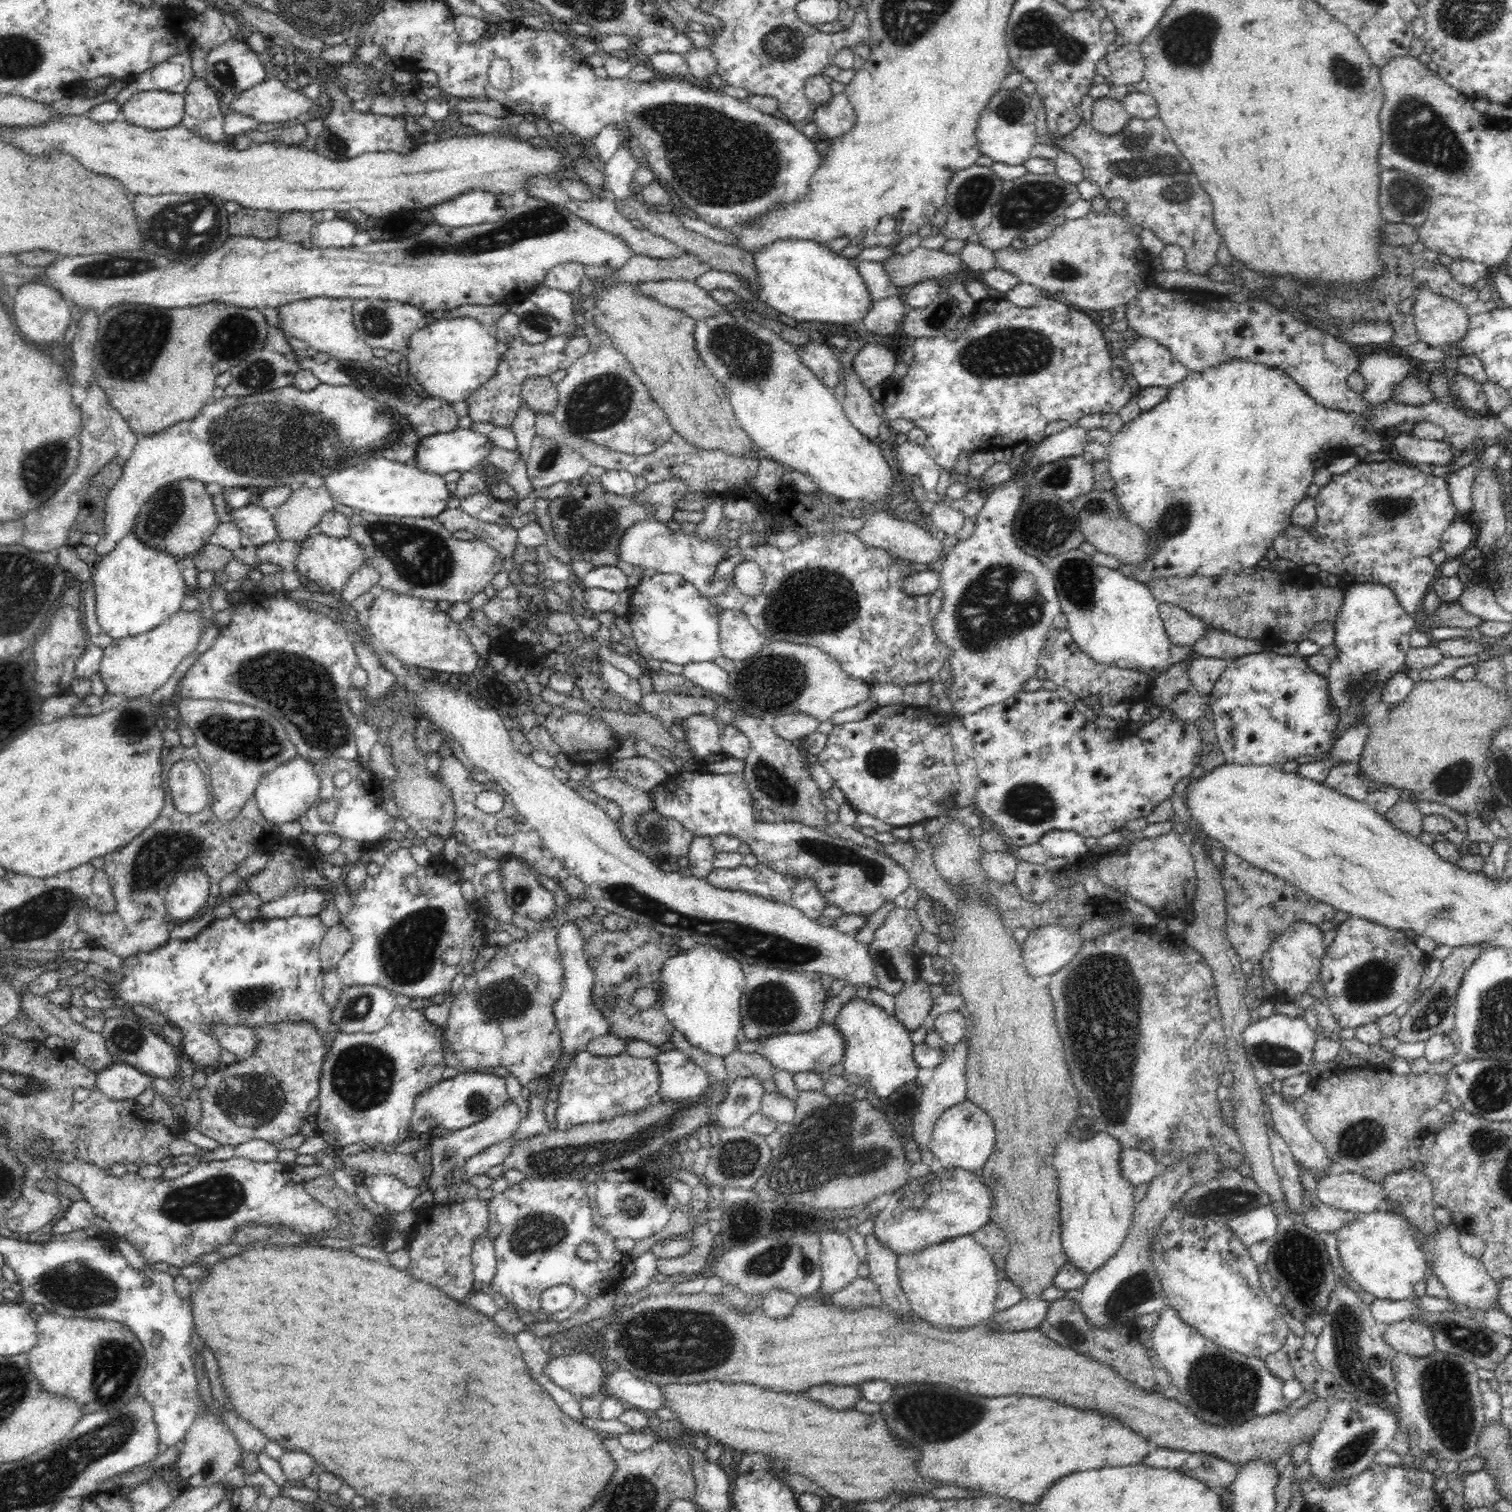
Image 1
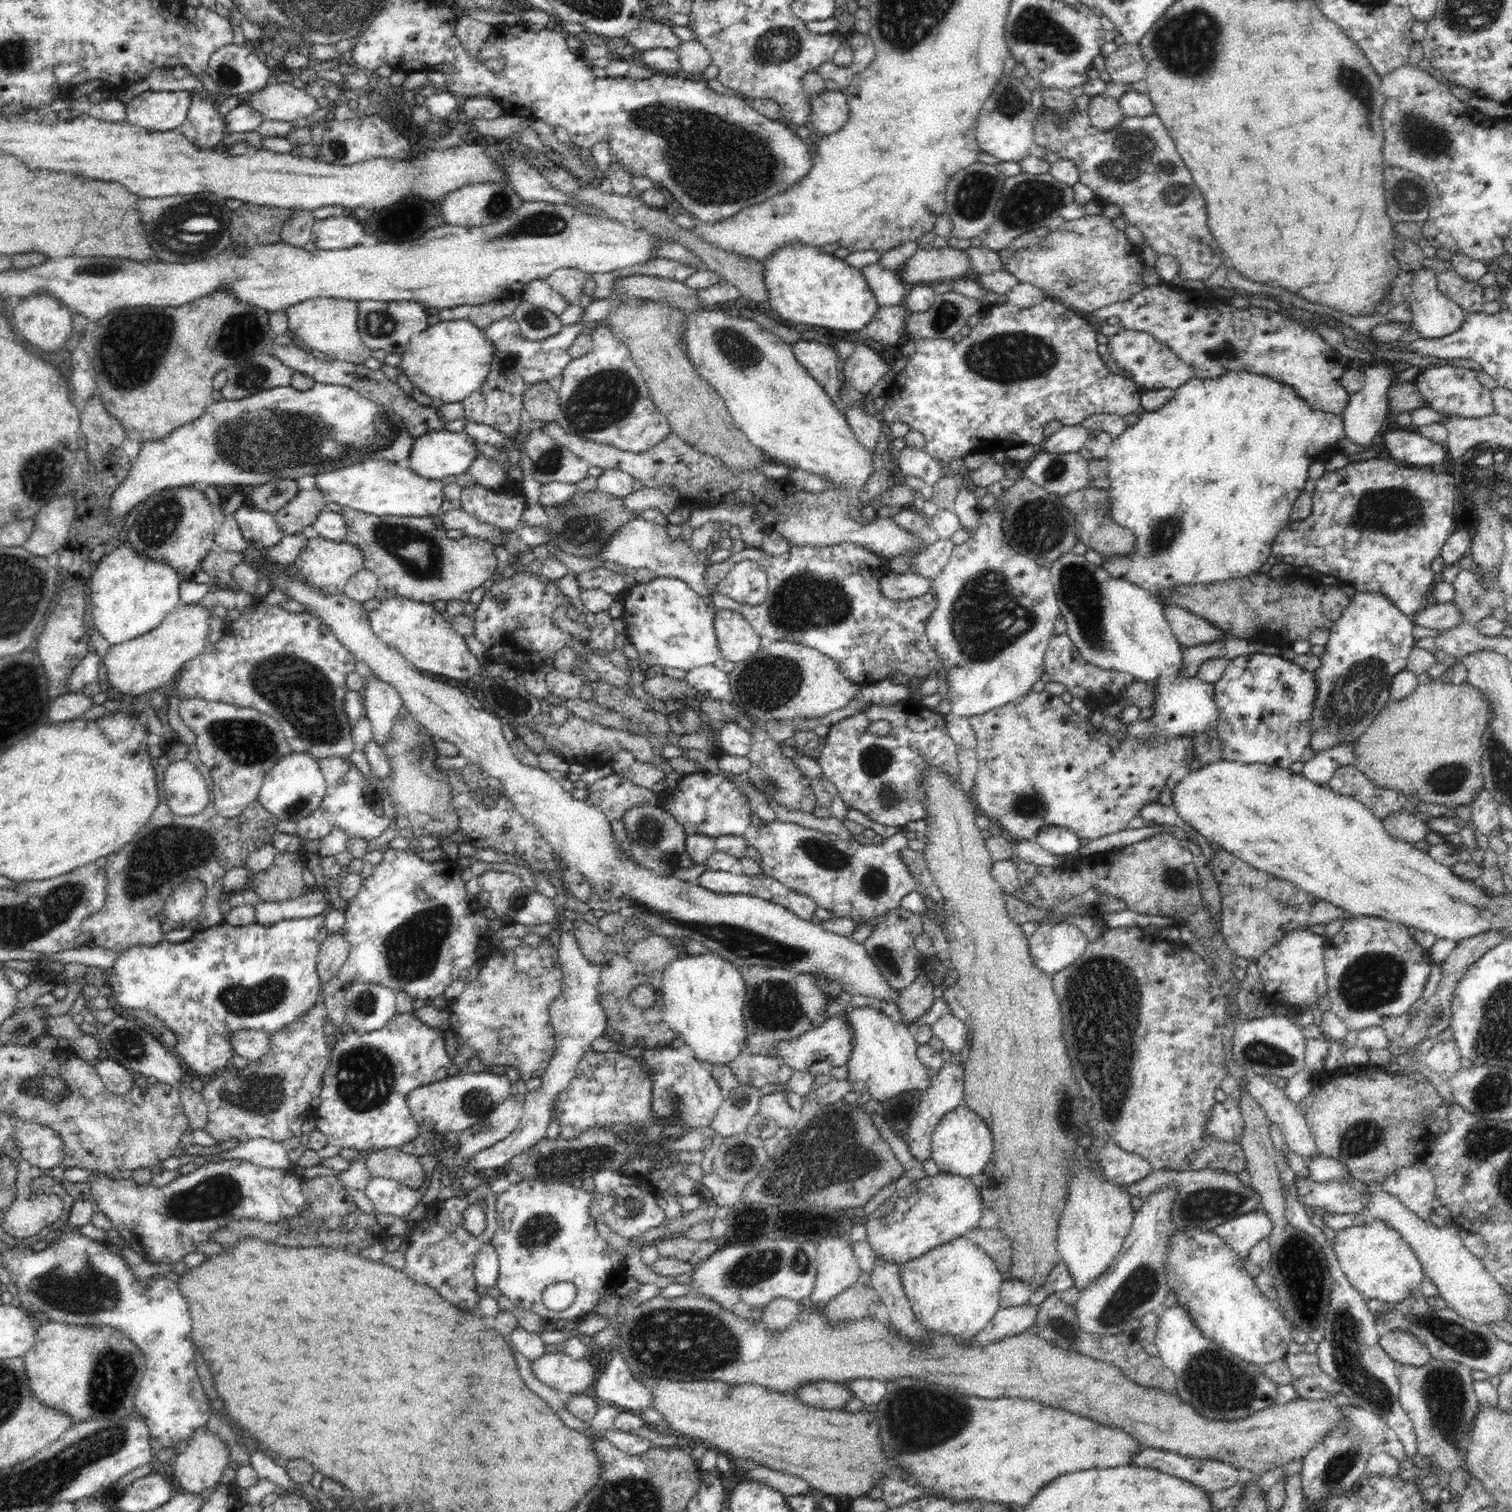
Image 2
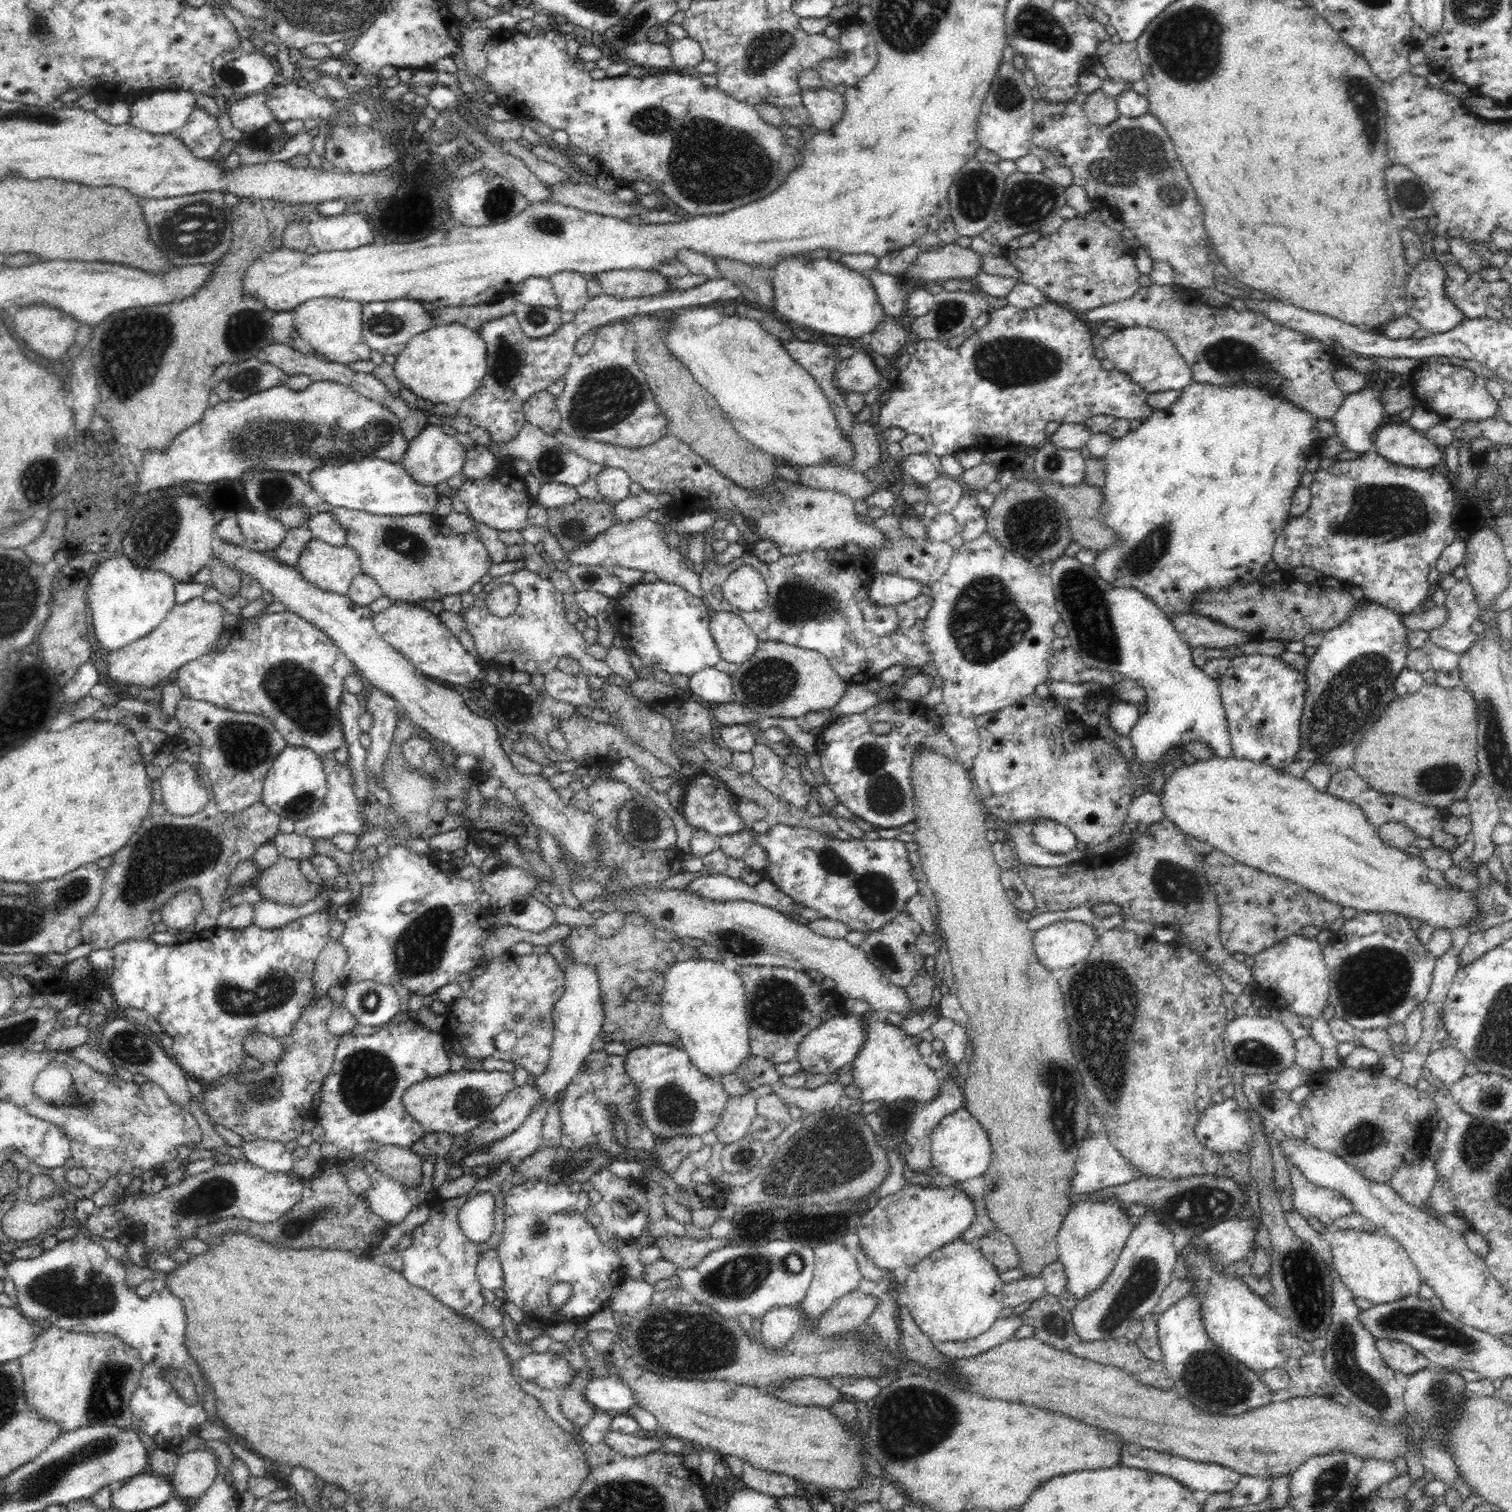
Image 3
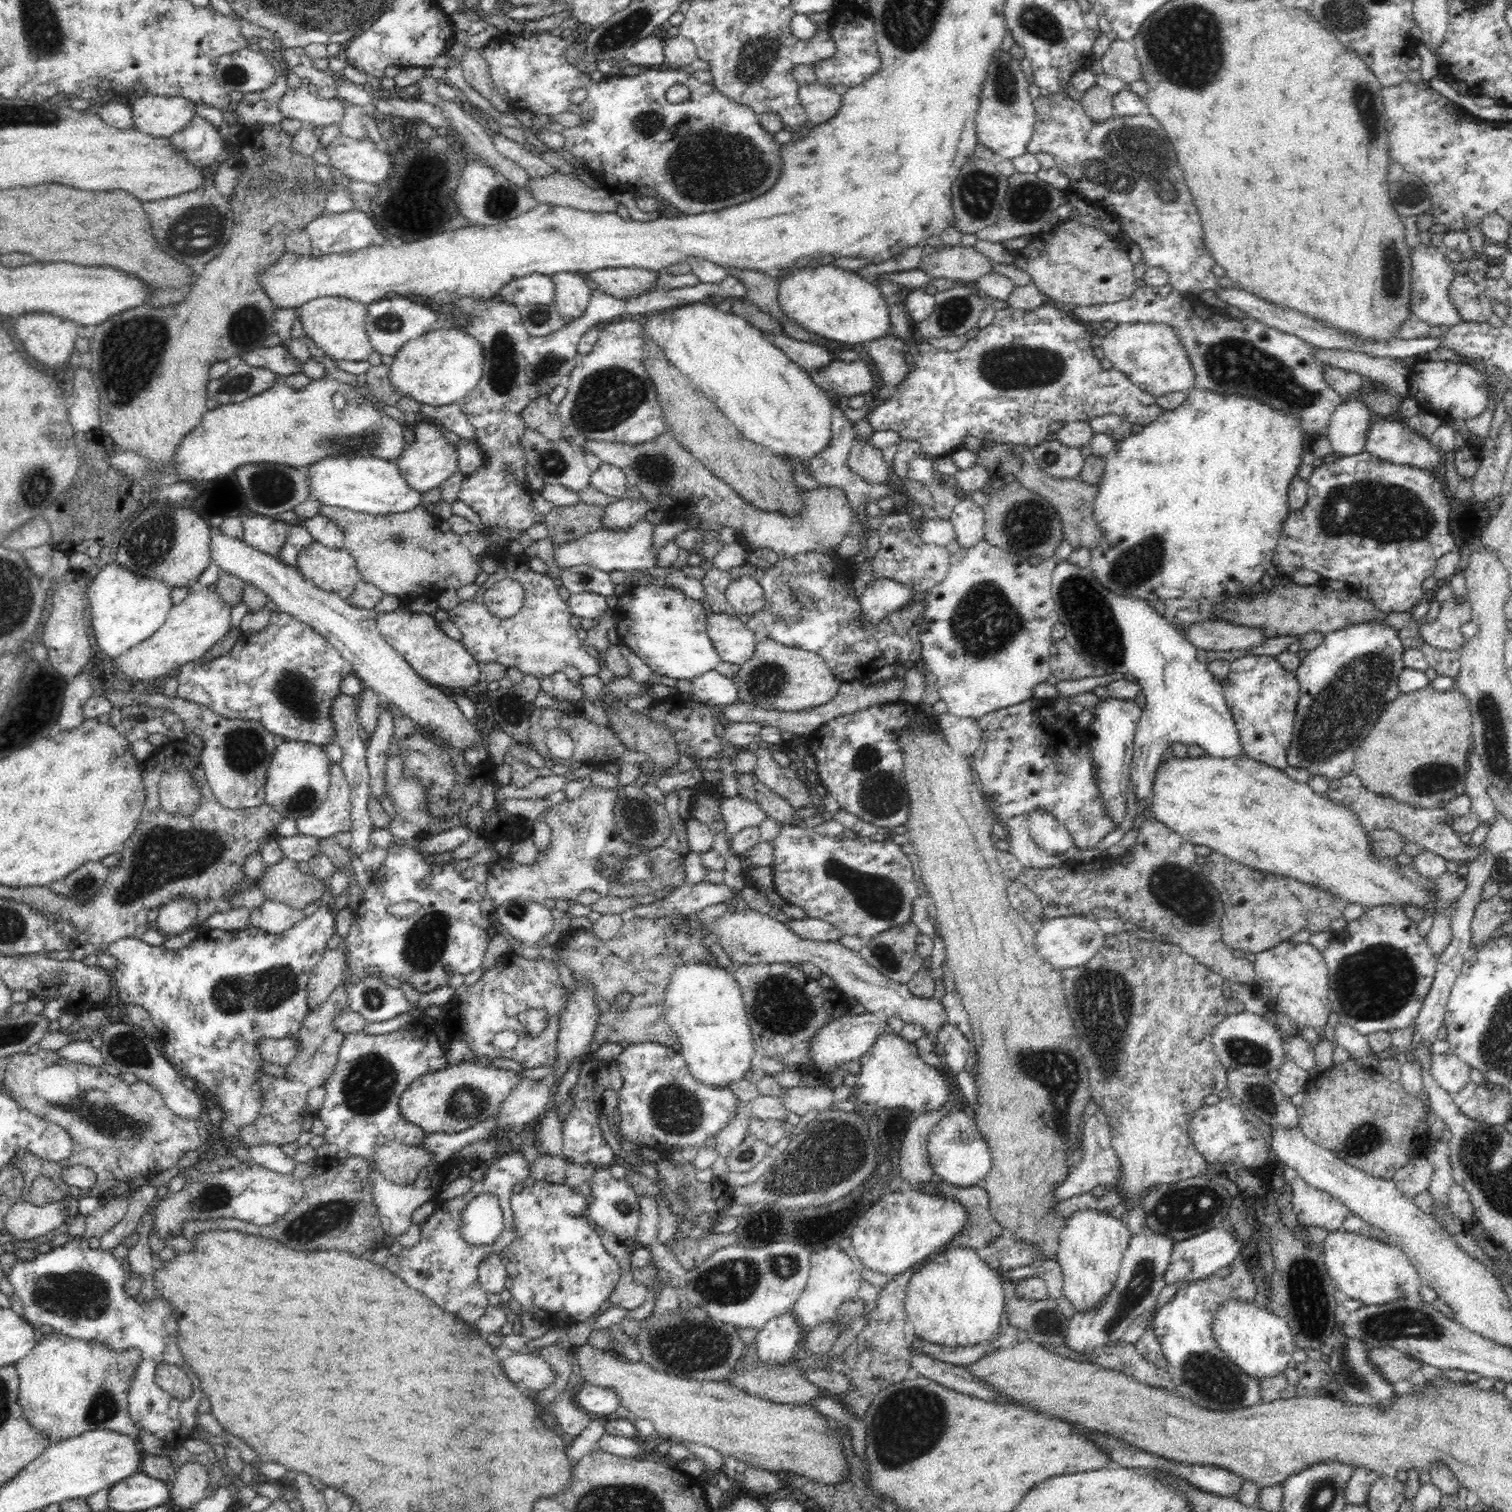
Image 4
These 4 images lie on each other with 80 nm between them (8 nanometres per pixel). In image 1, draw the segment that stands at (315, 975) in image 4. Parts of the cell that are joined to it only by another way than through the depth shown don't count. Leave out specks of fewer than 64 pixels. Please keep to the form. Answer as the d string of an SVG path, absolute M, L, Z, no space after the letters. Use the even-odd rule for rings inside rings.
M341 924L326 930L319 948L321 967L324 973L336 969L352 942L352 934Z

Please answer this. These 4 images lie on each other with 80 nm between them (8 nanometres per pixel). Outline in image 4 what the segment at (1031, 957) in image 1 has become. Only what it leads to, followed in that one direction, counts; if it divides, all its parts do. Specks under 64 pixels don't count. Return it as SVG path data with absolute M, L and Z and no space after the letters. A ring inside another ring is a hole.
M1072 915L1045 918L1041 924L1037 925L1035 943L1041 958L1055 969L1063 971L1076 968L1076 966L1084 966L1086 962L1090 962L1104 946L1106 936L1107 934L1100 929L1096 918L1091 915L1085 917Z

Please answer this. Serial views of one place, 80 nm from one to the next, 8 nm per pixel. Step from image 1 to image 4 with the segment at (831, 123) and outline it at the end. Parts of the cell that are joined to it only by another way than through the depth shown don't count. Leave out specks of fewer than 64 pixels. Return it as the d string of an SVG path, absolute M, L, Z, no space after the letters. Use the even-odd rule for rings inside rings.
M819 83L806 84L799 86L798 97L810 122L820 126L837 113L841 105L842 90Z

